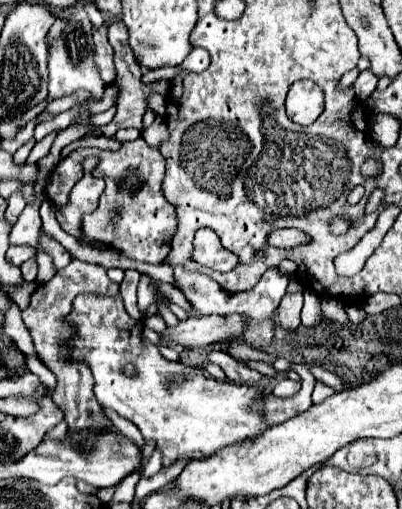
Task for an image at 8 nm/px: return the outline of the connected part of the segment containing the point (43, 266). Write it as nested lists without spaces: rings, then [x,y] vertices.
[[[38,253],[36,261],[38,263],[38,273],[35,282],[40,286],[44,285],[56,274],[56,269],[54,269],[52,258],[45,253]]]

